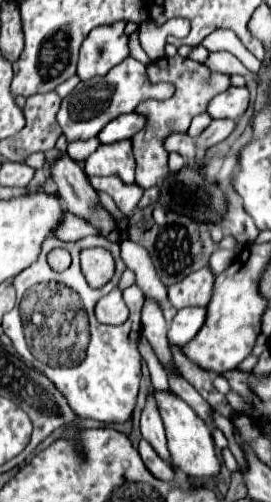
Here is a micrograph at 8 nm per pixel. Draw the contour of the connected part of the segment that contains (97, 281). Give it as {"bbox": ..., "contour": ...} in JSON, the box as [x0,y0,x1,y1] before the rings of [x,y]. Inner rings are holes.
{"bbox":[80,247,114,287],"contour":[[[100,247],[86,249],[82,251],[80,259],[82,259],[82,271],[86,275],[86,281],[92,287],[102,287],[114,275],[114,259],[106,249]]]}

